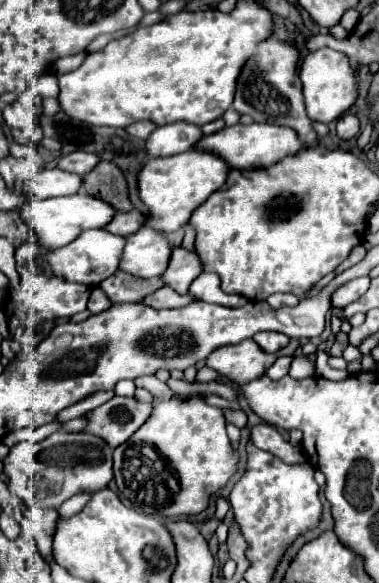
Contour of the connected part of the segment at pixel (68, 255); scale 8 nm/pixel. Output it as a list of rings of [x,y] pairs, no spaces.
[[[102,228],[98,230],[84,230],[84,234],[80,234],[78,238],[74,238],[68,246],[50,250],[44,256],[44,266],[52,272],[52,276],[64,278],[68,282],[78,282],[78,284],[86,284],[86,286],[98,286],[98,282],[102,282],[104,278],[112,276],[118,270],[118,260],[124,248],[124,238],[122,236],[114,236]]]

